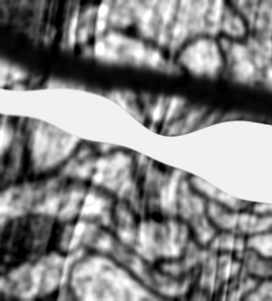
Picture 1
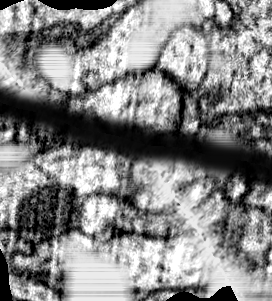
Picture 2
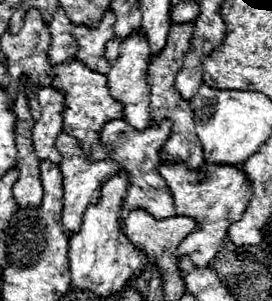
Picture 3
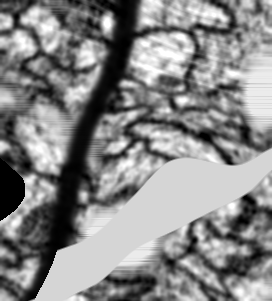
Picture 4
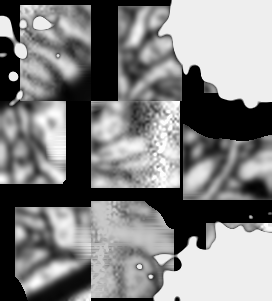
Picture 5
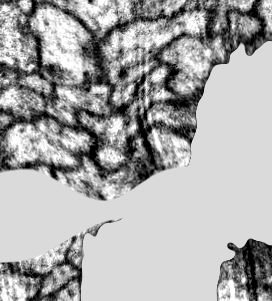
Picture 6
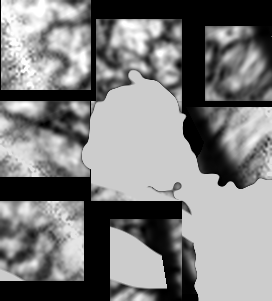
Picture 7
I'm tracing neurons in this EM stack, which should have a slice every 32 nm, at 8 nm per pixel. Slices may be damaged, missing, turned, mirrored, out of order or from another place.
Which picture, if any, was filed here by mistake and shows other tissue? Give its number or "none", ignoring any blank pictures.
5

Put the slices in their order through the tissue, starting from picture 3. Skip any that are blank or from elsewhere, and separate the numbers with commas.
3, 4, 6, 1, 7, 2

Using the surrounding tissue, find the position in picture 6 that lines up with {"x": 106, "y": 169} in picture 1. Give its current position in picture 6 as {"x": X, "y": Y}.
{"x": 172, "y": 147}

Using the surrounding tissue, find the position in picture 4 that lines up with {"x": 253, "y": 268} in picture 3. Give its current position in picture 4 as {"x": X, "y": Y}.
{"x": 81, "y": 1}

